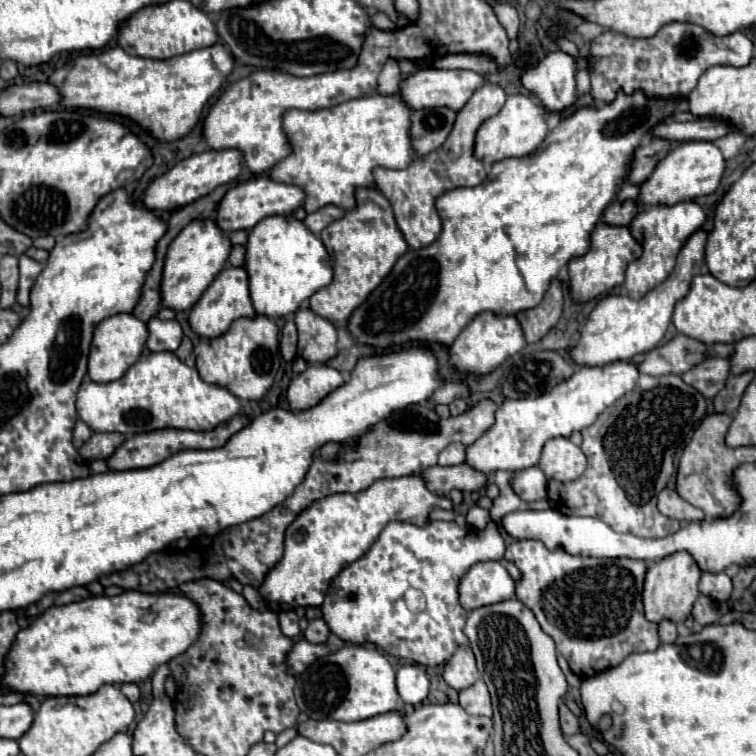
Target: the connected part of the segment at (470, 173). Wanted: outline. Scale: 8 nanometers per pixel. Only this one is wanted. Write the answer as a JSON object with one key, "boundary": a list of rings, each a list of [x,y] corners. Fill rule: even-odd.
{"boundary":[[[485,84],[469,98],[469,102],[463,106],[463,110],[457,112],[459,122],[455,122],[453,132],[449,134],[449,138],[443,142],[443,146],[439,150],[435,150],[429,156],[417,156],[405,170],[389,170],[389,168],[373,170],[375,186],[393,204],[397,226],[403,232],[403,236],[411,248],[425,248],[431,242],[435,242],[437,236],[441,234],[441,218],[435,210],[437,196],[441,196],[453,188],[477,186],[487,178],[483,162],[473,156],[475,134],[487,118],[495,116],[501,110],[501,106],[505,104],[505,98],[507,96],[499,84]]]}

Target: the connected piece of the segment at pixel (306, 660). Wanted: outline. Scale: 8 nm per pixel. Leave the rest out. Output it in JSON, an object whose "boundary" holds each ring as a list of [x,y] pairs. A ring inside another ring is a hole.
{"boundary":[[[299,640],[295,642],[293,650],[287,656],[287,666],[297,676],[299,672],[305,672],[307,664],[313,664],[319,656],[325,656],[325,654],[329,654],[327,644],[311,644],[307,640]]]}

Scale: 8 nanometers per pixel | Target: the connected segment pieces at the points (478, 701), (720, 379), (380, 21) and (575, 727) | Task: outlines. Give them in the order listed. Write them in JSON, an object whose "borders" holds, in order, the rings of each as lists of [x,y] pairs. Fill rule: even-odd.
{"borders":[[[[477,680],[473,686],[459,692],[459,704],[473,716],[493,716],[489,690],[483,680]]],[[[709,358],[697,366],[697,370],[689,370],[689,374],[681,374],[685,382],[697,388],[705,398],[713,398],[731,376],[731,362],[727,358]]],[[[375,12],[375,14],[371,16],[371,22],[373,22],[373,26],[379,28],[379,30],[393,30],[393,28],[395,28],[395,22],[391,22],[385,12]]],[[[561,702],[559,706],[559,714],[561,714],[561,730],[565,736],[571,736],[571,734],[577,734],[579,732],[579,722],[577,722],[577,716]]]]}

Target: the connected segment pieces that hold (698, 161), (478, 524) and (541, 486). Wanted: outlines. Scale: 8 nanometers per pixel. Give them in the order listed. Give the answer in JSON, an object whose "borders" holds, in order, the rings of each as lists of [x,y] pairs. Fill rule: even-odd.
{"borders":[[[[705,140],[681,142],[681,146],[677,146],[677,150],[673,150],[673,154],[669,154],[669,158],[665,158],[665,162],[661,162],[661,166],[657,166],[657,170],[643,182],[637,200],[645,206],[653,206],[653,204],[677,204],[683,200],[693,200],[697,196],[707,196],[717,190],[723,172],[725,158],[713,142]]],[[[473,506],[473,508],[467,512],[467,524],[469,524],[469,528],[473,528],[473,530],[483,530],[489,522],[491,522],[489,510],[483,510],[481,506]]],[[[537,466],[521,470],[513,478],[513,490],[517,490],[517,496],[527,502],[547,498],[547,478]]]]}

